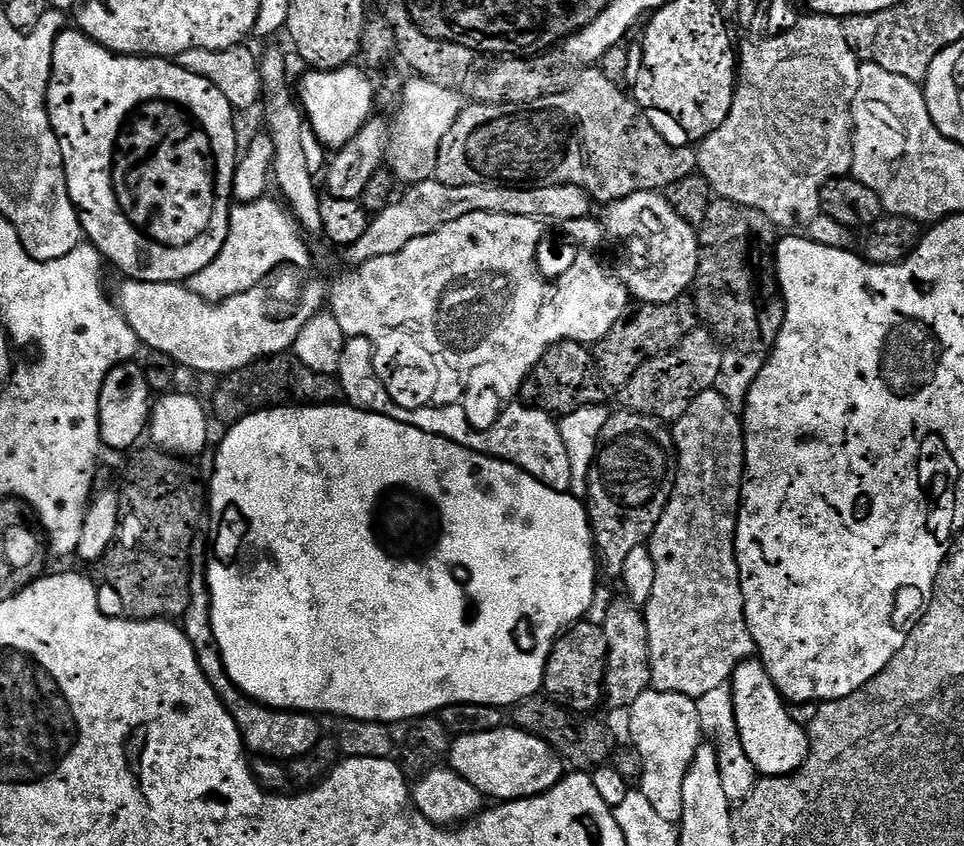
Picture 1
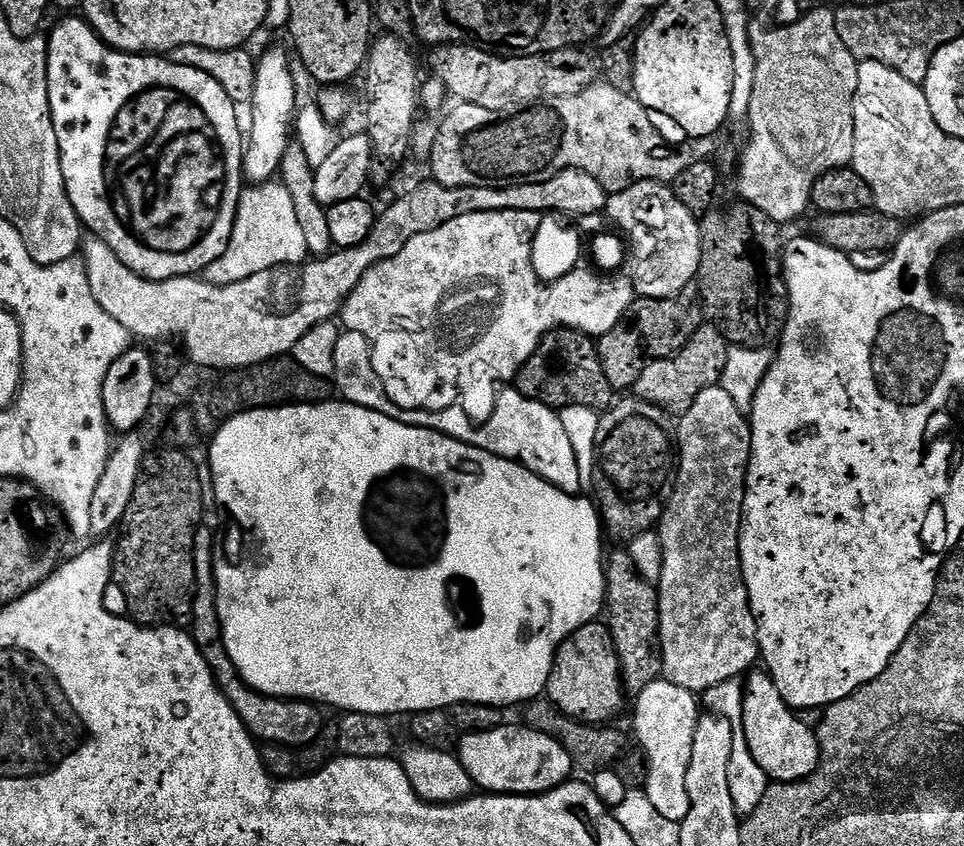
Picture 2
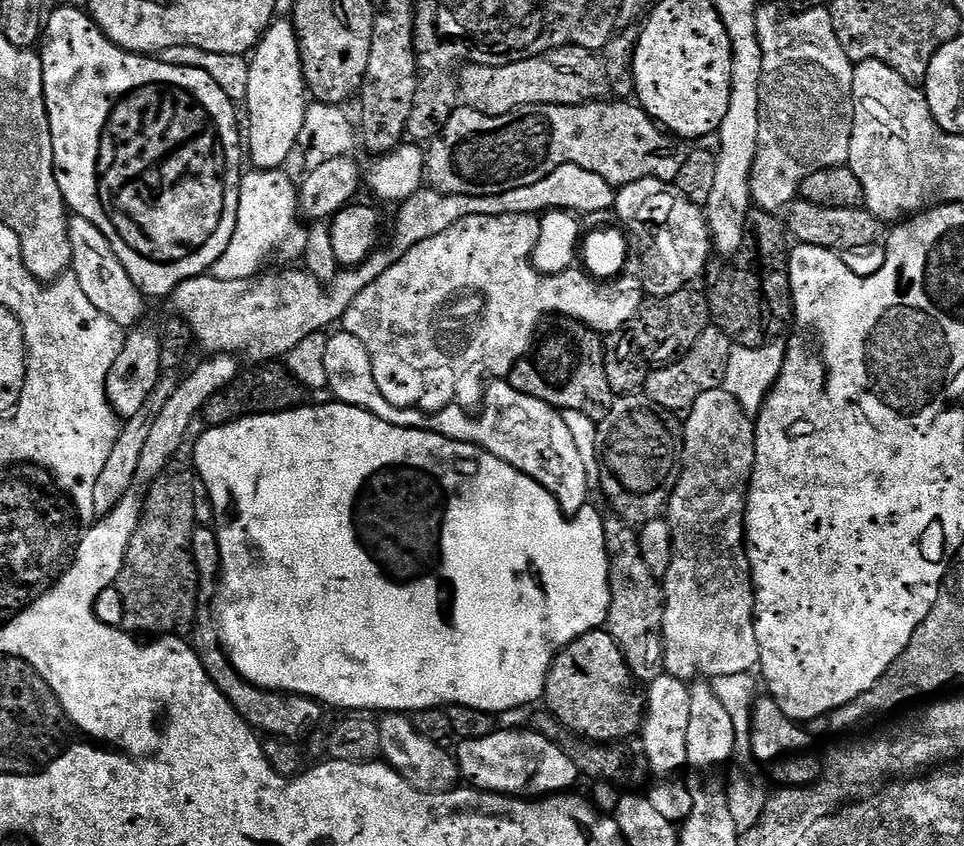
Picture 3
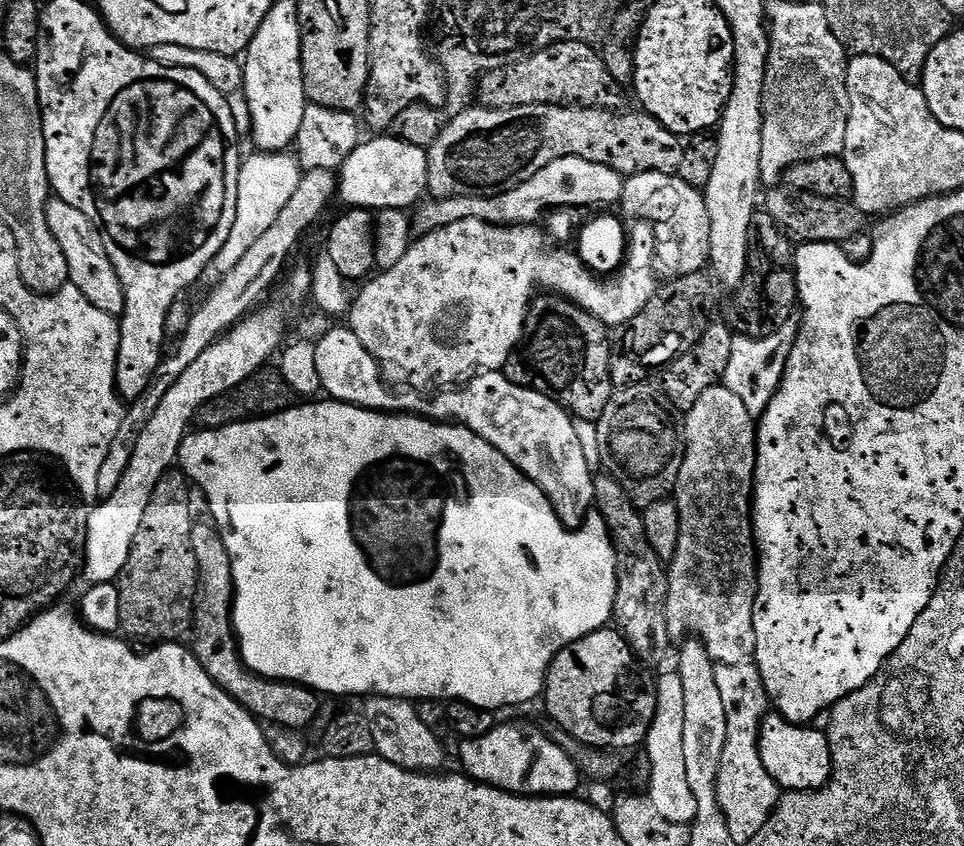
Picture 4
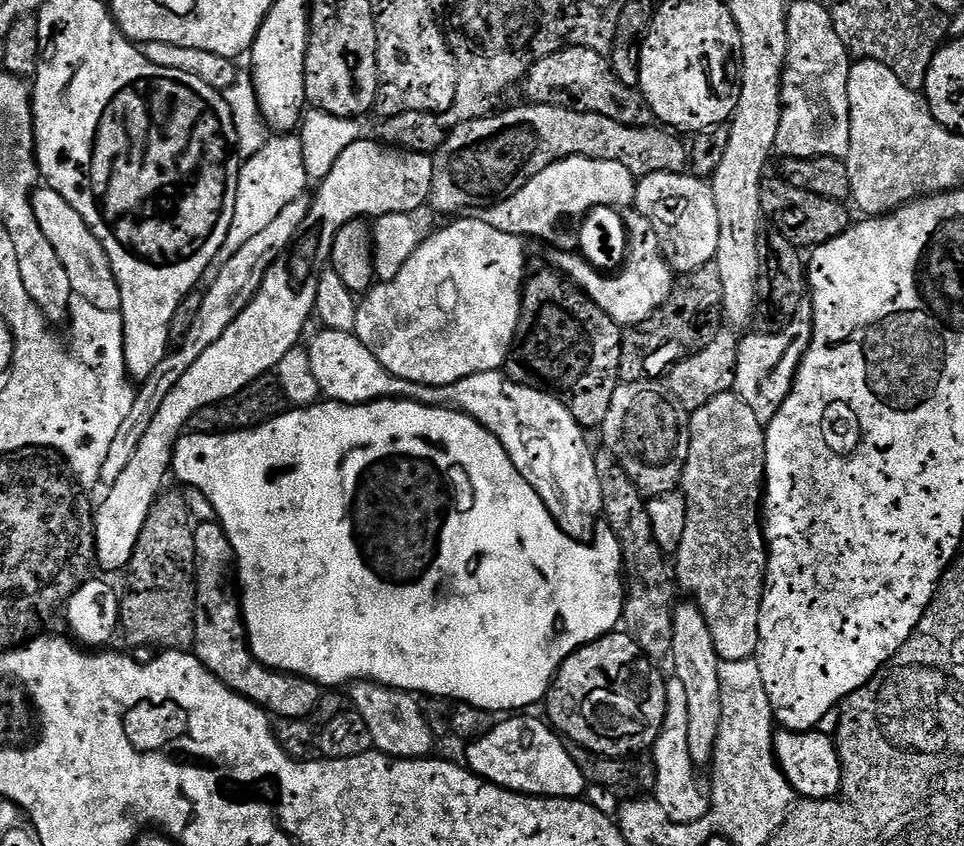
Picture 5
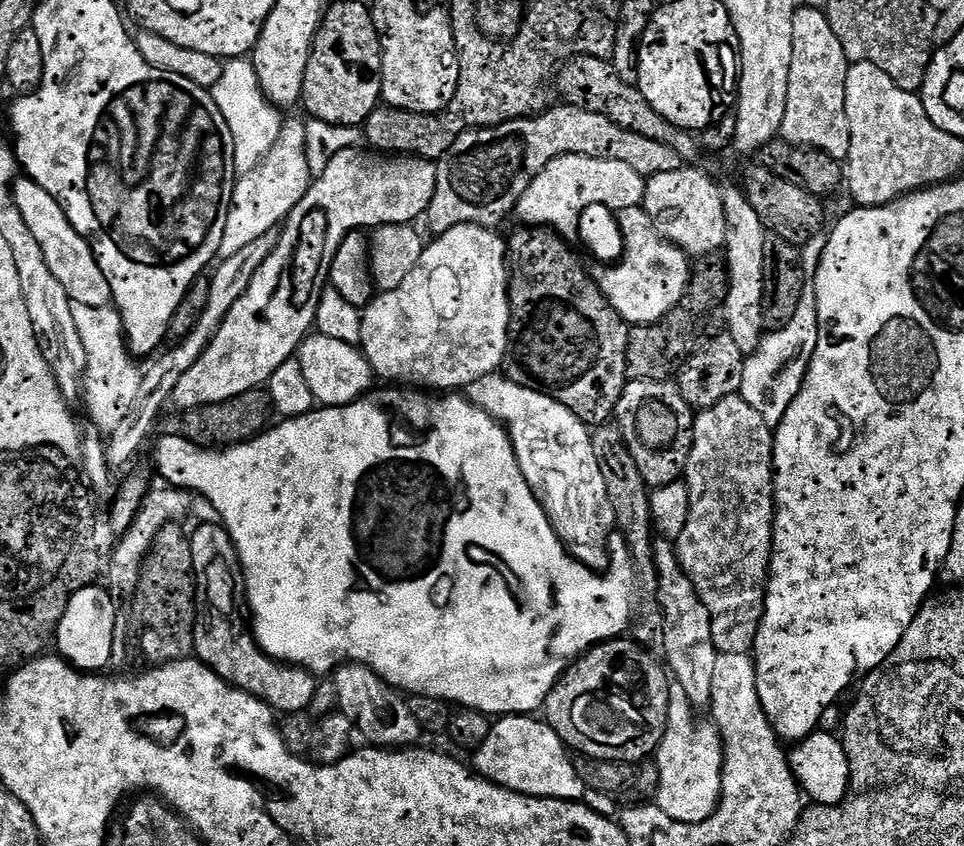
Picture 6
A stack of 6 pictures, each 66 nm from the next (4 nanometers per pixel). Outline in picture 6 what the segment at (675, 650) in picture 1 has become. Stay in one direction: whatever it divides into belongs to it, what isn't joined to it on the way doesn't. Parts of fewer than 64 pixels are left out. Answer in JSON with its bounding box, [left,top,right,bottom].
[678,394,776,654]

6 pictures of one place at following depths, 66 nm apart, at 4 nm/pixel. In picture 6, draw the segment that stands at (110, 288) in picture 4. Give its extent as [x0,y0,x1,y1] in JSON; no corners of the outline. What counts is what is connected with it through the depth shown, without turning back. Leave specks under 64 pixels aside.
[14,178,112,308]

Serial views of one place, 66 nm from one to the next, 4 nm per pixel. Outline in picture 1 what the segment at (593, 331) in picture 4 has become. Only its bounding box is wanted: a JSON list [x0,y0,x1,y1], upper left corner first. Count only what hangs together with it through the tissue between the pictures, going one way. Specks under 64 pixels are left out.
[519,340,605,418]

